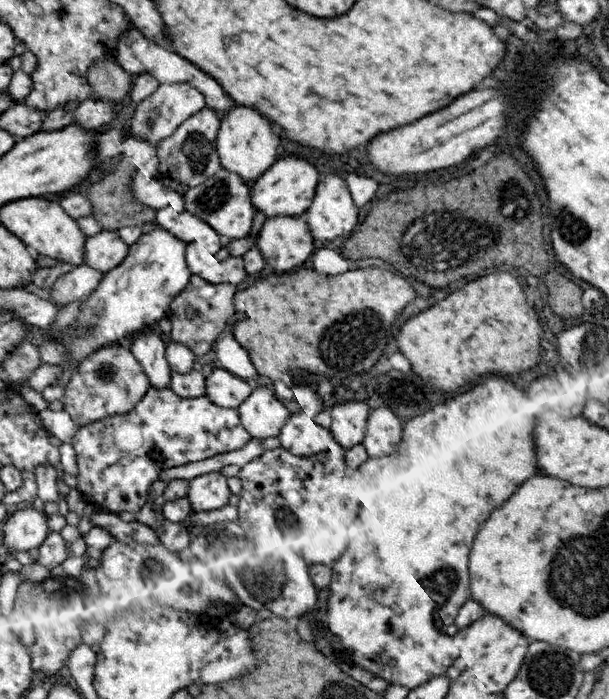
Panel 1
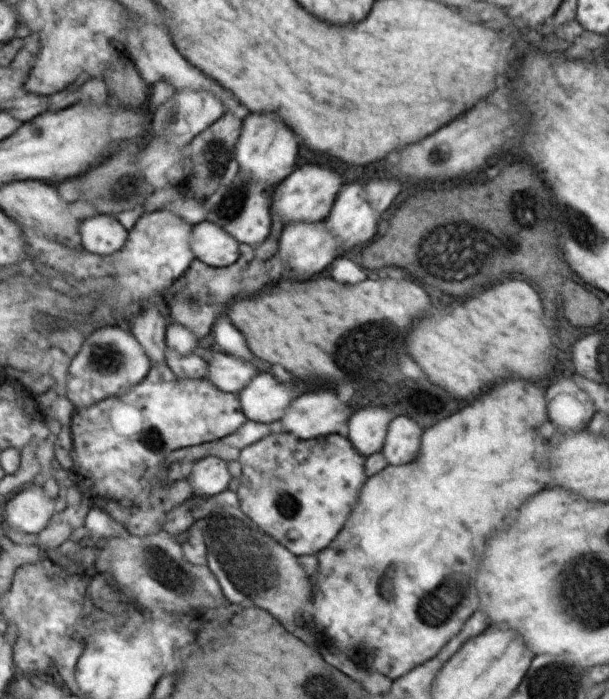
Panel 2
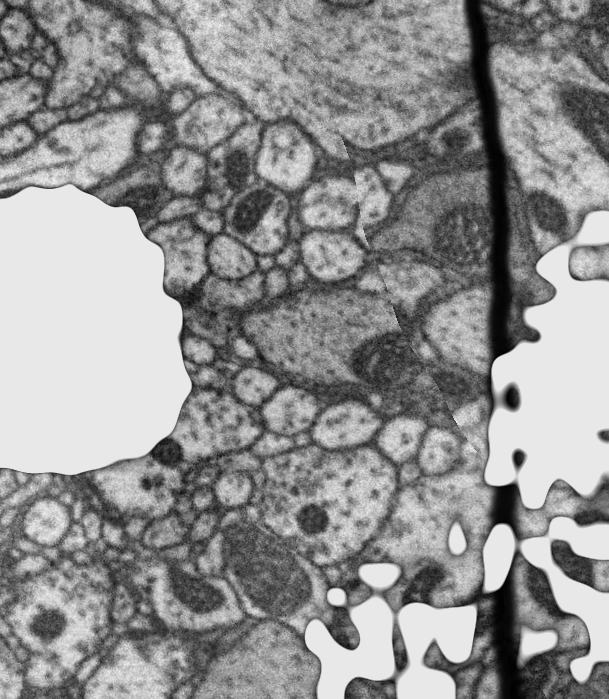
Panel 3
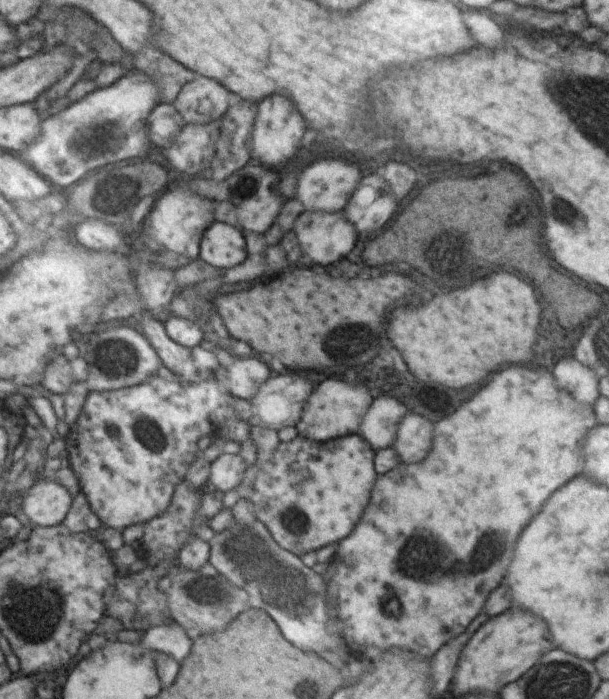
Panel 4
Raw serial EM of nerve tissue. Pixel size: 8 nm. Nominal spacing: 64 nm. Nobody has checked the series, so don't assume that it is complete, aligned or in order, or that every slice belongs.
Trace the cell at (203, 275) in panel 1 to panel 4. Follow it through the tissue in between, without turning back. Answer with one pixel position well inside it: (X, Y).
(223, 246)

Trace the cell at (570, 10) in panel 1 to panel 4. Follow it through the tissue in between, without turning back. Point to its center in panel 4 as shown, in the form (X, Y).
(607, 7)

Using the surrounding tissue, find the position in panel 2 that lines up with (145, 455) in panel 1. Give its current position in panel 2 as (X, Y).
(144, 439)

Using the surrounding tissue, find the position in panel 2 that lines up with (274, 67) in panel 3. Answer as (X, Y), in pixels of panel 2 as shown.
(254, 55)

